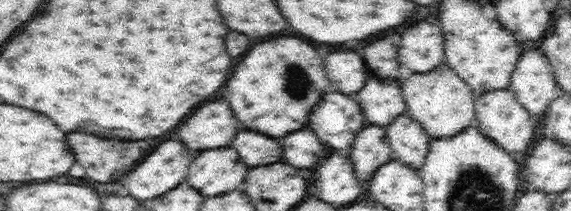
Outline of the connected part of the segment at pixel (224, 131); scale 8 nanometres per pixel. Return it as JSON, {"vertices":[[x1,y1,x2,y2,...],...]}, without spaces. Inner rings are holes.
{"vertices":[[215,100,215,102,201,104,179,126,179,140,191,151,198,153,211,149,211,146,227,146,231,138,235,138,235,134,243,128,245,128,243,122,235,118,229,104]]}

